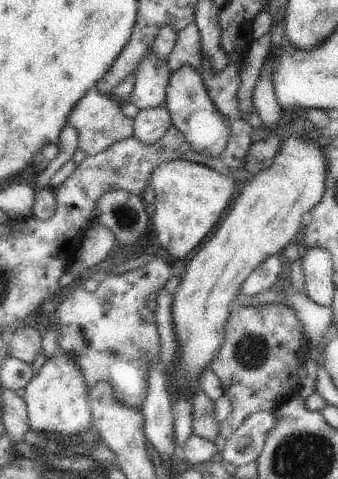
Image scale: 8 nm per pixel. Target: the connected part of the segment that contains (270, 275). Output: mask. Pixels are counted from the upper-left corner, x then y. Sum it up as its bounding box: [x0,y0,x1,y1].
[238,253,282,295]

